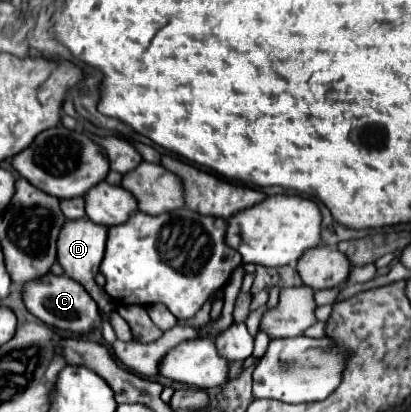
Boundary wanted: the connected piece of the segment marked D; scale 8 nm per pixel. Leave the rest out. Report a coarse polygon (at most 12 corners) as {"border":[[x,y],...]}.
{"border":[[68,221],[58,263],[108,315],[112,299],[94,283],[108,229]]}

